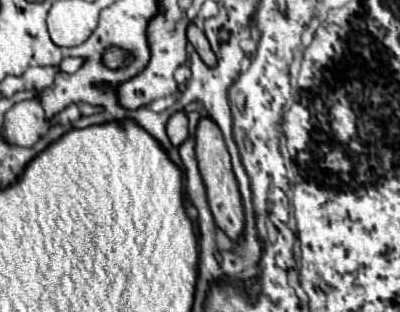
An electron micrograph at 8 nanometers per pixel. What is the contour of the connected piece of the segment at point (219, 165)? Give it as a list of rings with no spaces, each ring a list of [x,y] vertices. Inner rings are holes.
[[[201,119],[197,133],[195,133],[195,151],[197,151],[197,161],[199,161],[199,171],[207,189],[207,201],[209,201],[209,209],[215,217],[217,227],[231,239],[237,243],[237,239],[241,239],[241,231],[245,229],[245,215],[243,215],[243,203],[241,203],[241,193],[237,189],[237,179],[233,175],[231,169],[231,159],[229,159],[229,151],[225,147],[223,135],[219,131],[219,127],[211,121],[211,119]]]

